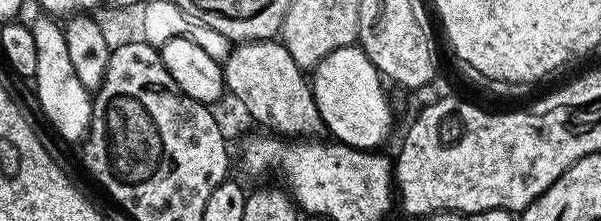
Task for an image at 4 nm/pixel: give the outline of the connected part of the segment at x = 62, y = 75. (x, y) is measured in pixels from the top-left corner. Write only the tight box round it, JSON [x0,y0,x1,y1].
[30,16,92,143]

